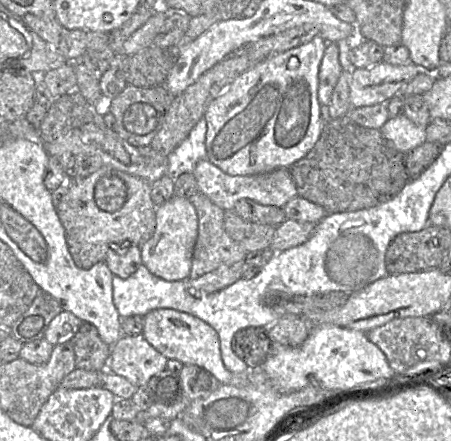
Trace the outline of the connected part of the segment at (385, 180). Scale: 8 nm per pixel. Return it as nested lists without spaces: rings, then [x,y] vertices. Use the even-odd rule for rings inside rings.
[[[347,115],[324,122],[314,147],[289,170],[299,196],[320,205],[327,214],[353,212],[387,202],[402,191],[410,181],[405,167],[405,154],[397,150],[379,129],[363,127]]]

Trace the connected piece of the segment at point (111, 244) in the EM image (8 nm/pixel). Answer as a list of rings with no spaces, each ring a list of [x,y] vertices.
[[[107,166],[86,178],[75,179],[75,184],[57,207],[57,213],[64,227],[68,251],[76,266],[85,270],[98,262],[104,262],[109,248],[114,249],[124,241],[142,245],[156,229],[156,206],[151,198],[151,183]]]

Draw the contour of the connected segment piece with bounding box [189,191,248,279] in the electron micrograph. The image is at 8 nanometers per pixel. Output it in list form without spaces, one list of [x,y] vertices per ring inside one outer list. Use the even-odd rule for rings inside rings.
[[[197,191],[192,195],[189,200],[196,208],[198,215],[198,236],[193,251],[192,267],[189,279],[197,279],[223,265],[232,265],[244,262],[244,258],[248,252],[233,240],[225,230],[225,210],[217,206],[200,191]]]

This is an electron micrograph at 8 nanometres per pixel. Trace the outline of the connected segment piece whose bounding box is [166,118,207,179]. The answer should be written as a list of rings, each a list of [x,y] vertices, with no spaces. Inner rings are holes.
[[[202,118],[188,137],[168,155],[169,164],[166,175],[177,179],[181,174],[193,173],[198,162],[206,158],[206,132],[207,123]]]

